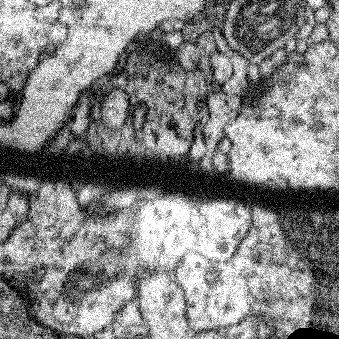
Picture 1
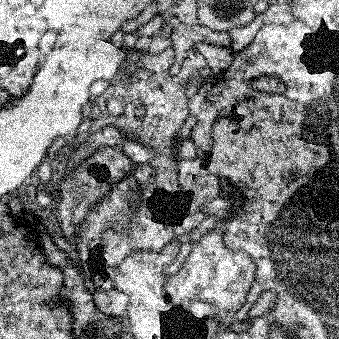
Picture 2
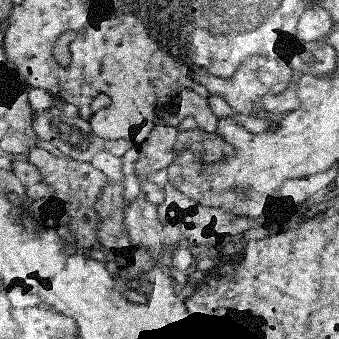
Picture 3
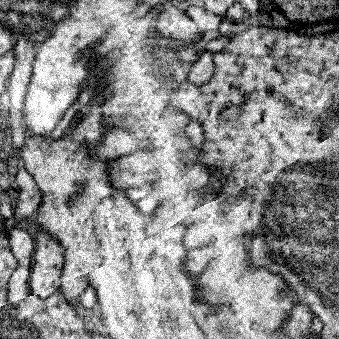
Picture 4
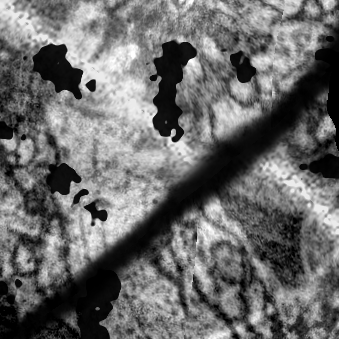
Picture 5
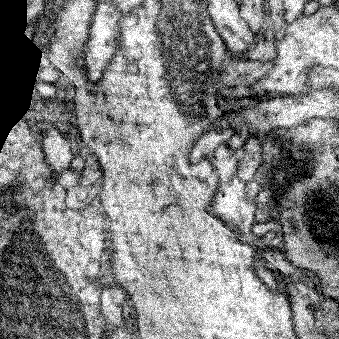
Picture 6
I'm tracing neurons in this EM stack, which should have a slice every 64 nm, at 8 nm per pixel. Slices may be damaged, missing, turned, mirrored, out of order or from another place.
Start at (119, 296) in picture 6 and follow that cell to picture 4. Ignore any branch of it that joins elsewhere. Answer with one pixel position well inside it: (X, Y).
(45, 277)

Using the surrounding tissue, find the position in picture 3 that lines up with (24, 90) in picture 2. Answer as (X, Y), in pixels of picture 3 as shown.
(71, 324)

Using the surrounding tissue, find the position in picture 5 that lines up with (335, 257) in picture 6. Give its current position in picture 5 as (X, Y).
(264, 224)

